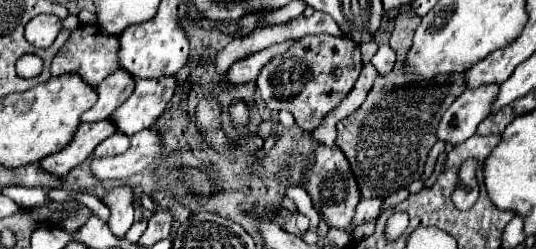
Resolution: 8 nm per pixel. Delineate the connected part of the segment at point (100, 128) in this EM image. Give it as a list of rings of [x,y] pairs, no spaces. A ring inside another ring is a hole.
[[[108,119],[98,121],[98,123],[80,123],[80,127],[76,129],[70,145],[64,147],[62,151],[58,151],[58,153],[48,155],[46,159],[42,159],[40,167],[46,173],[62,179],[74,167],[78,167],[80,163],[84,163],[92,155],[92,151],[96,149],[96,145],[102,143],[112,133],[114,133],[114,125]]]

